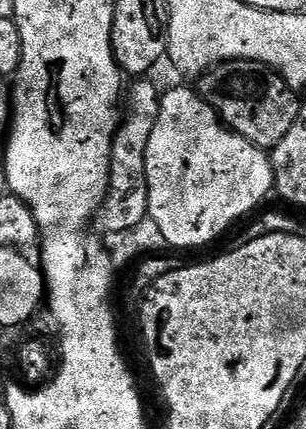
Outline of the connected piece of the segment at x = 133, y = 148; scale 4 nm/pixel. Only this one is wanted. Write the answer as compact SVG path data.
M141 78L136 81L133 89L127 92L127 108L129 104L129 113L124 113L120 121L117 133L113 139L113 171L109 184L109 195L105 198L99 213L99 224L101 220L100 231L119 232L126 234L133 227L138 226L146 220L149 215L149 191L147 190L147 174L145 173L145 155L147 154L147 142L151 142L151 130L155 130L155 122L159 122L159 110L161 109L162 89L157 89L158 85L148 78Z

